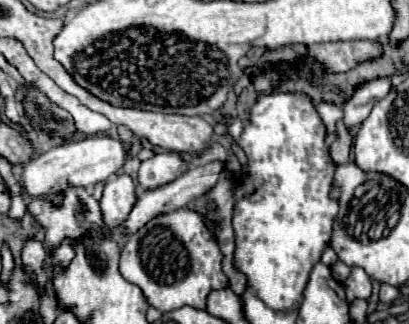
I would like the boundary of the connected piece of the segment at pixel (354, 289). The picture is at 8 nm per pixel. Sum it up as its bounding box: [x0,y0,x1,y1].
[344,268,372,300]

